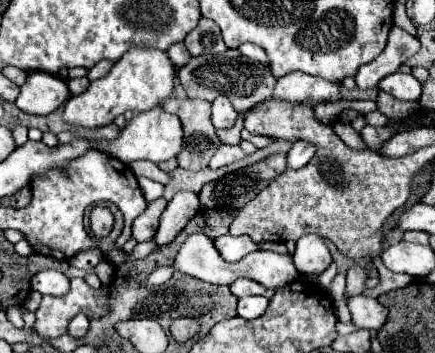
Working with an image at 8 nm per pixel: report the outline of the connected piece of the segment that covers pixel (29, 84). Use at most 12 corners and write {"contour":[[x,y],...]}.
{"contour":[[32,71],[16,105],[50,115],[68,99],[66,81]]}

